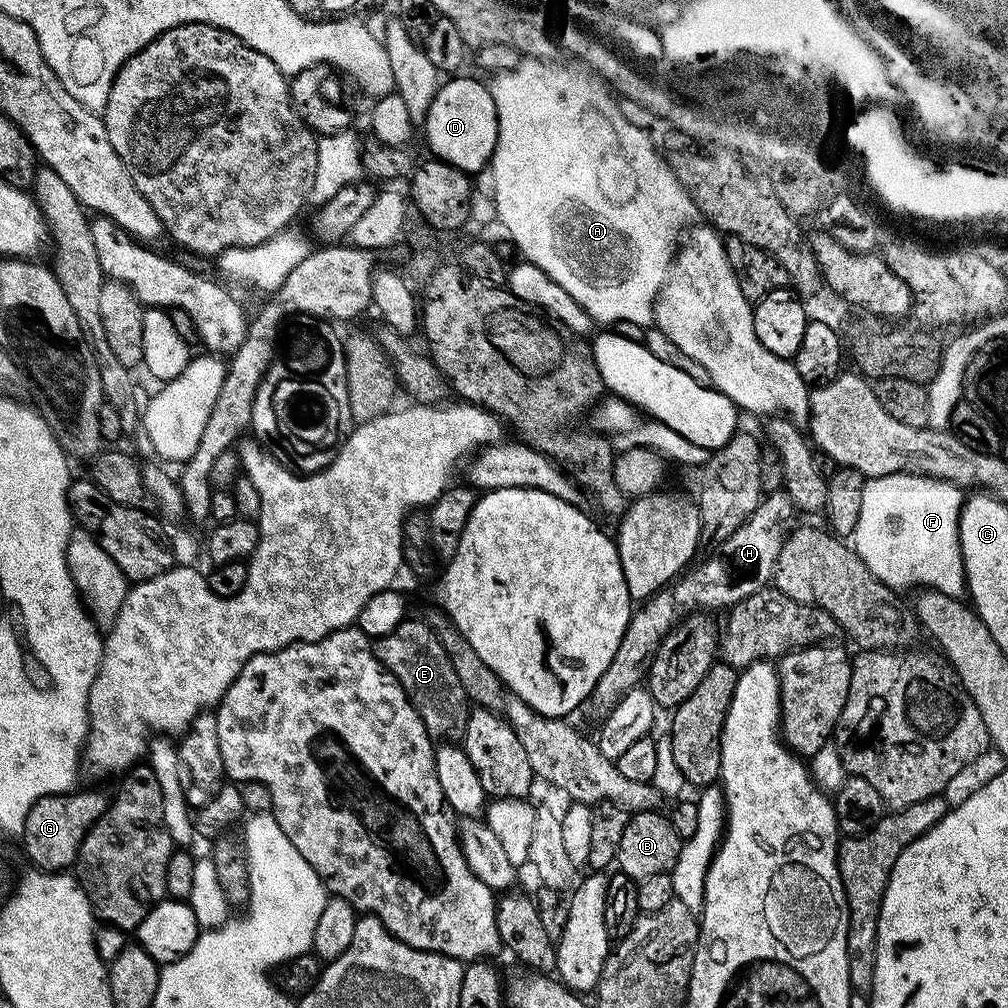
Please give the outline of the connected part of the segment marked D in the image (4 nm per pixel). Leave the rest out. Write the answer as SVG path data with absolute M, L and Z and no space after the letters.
M460 74L443 81L427 110L422 131L432 150L431 155L439 160L475 174L491 163L497 146L497 106L494 104L491 87L484 81Z

